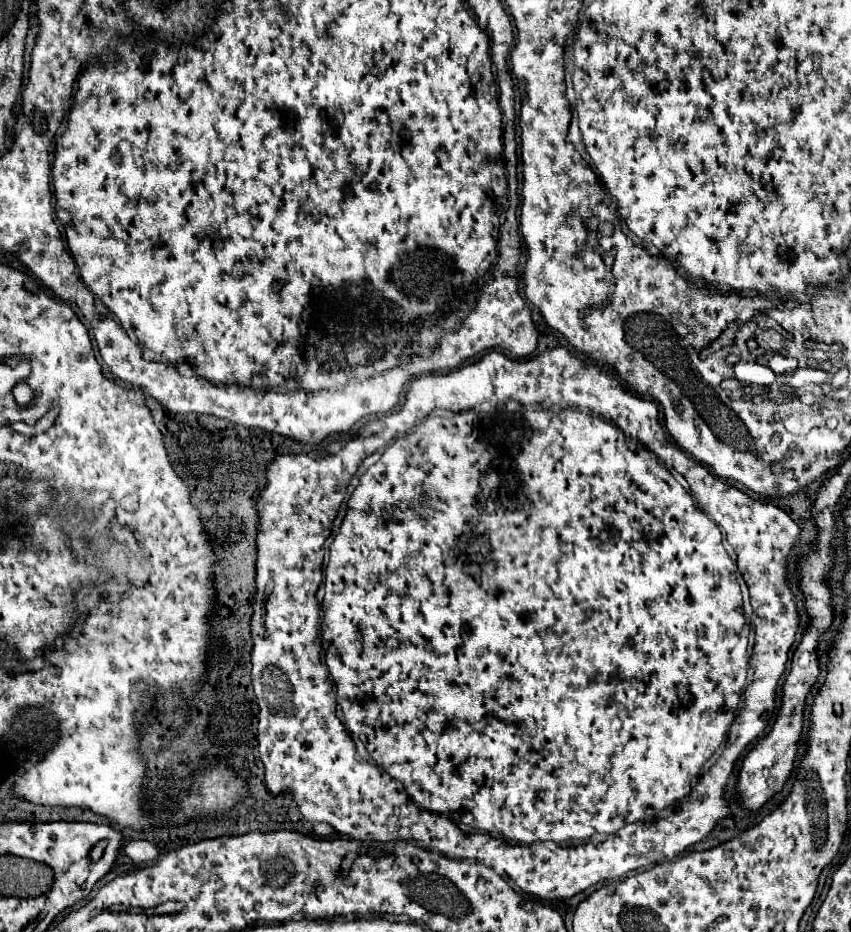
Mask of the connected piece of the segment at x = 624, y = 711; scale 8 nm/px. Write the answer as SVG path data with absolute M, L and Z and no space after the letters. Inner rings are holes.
M556 347L556 349L550 349L550 351L546 351L546 353L542 353L542 355L538 355L538 357L530 357L530 359L510 359L510 357L506 357L506 355L502 355L502 353L498 353L498 351L490 351L490 353L486 353L486 355L482 355L482 357L480 357L480 359L478 359L478 361L476 361L476 363L468 363L468 365L462 365L462 367L460 367L460 369L456 369L456 371L452 371L452 373L446 373L446 375L442 375L442 373L430 373L430 372L429 372L429 373L424 373L424 374L422 374L422 375L420 375L420 376L418 376L418 377L416 377L416 378L414 378L414 379L412 379L412 380L410 380L410 381L409 381L409 382L408 382L408 383L407 383L407 384L406 384L406 385L405 385L405 386L404 386L404 387L405 387L405 389L404 389L404 393L403 393L403 394L401 394L401 393L400 393L400 399L399 399L399 403L398 403L398 406L397 406L397 405L396 405L396 407L394 407L394 409L393 409L393 410L392 410L392 412L390 412L390 413L392 413L392 415L390 415L390 413L389 413L389 414L388 414L388 415L384 415L384 416L381 416L381 417L373 417L373 420L372 420L372 421L370 421L370 422L368 422L368 423L367 423L367 424L366 424L366 425L365 425L365 426L364 426L364 427L363 427L363 428L361 428L361 429L360 429L360 431L359 431L359 432L357 432L357 433L346 433L346 434L339 434L339 435L338 435L338 436L335 436L335 440L334 440L334 436L330 436L330 437L327 437L327 439L325 439L325 440L324 440L324 441L323 441L323 445L321 445L321 447L320 447L320 446L319 446L319 447L318 447L318 448L317 448L317 449L315 449L315 450L313 450L313 451L310 451L310 452L308 452L308 453L298 453L298 455L276 455L276 457L274 457L274 459L272 459L272 461L270 461L270 465L268 465L268 467L266 467L266 483L268 483L268 485L272 485L272 487L264 487L264 489L262 489L262 491L260 491L260 495L258 495L258 501L256 501L256 507L258 507L258 517L260 517L260 521L258 521L258 537L256 537L256 549L258 549L258 557L256 557L256 593L254 593L254 597L252 597L252 601L250 601L250 605L252 605L252 619L250 619L250 631L252 631L252 643L254 643L254 647L252 647L252 685L254 685L254 693L256 693L256 699L258 699L258 707L260 707L260 715L258 715L258 719L260 719L260 723L258 723L258 743L260 743L260 747L258 747L258 750L259 750L259 753L260 753L260 759L262 759L262 763L264 763L264 767L266 767L266 787L268 787L268 791L270 791L270 793L272 793L272 795L280 795L280 793L290 793L290 795L292 795L292 799L294 799L294 801L296 801L296 803L298 803L298 807L300 807L300 813L302 813L302 815L304 815L304 819L306 819L306 821L310 821L310 823L328 823L328 825L332 825L332 827L334 827L334 829L336 829L336 833L340 833L340 835L346 835L346 837L350 837L350 839L356 839L356 841L360 841L360 842L364 842L364 841L380 841L380 843L390 843L390 841L412 841L412 839L414 839L414 843L416 843L416 845L418 845L418 847L422 847L422 849L428 849L428 851L432 851L432 853L440 853L440 855L446 855L446 857L450 857L450 859L470 859L470 861L478 861L478 863L484 863L484 865L488 865L488 867L492 867L492 869L496 869L496 871L498 871L498 873L504 873L504 875L508 875L508 877L510 877L510 879L512 879L512 881L514 881L514 883L516 883L516 885L518 885L518 887L520 887L520 889L522 889L522 891L524 891L524 893L528 893L528 895L532 895L532 897L536 897L536 899L544 899L544 901L554 901L554 899L570 899L570 897L574 897L574 895L578 895L578 893L582 893L582 891L586 891L586 889L590 889L590 887L594 887L594 885L598 885L598 883L602 883L602 881L606 881L606 879L624 879L624 877L626 877L626 875L628 875L628 873L630 873L630 871L636 871L636 869L642 869L642 867L648 867L648 865L658 865L658 863L668 863L668 861L674 861L674 859L676 859L676 857L680 857L680 855L682 855L682 853L684 853L684 851L686 851L686 849L688 849L688 847L690 847L690 845L694 845L694 843L700 843L700 841L704 841L704 839L706 839L706 837L708 837L708 835L710 835L710 831L712 831L712 829L714 829L714 827L716 827L716 823L720 823L720 821L722 821L722 819L726 819L726 817L728 817L728 815L730 815L730 803L728 803L728 799L726 799L726 795L724 795L724 793L726 793L726 783L728 783L728 779L730 779L730 773L732 773L732 767L734 767L734 763L736 763L736 759L738 759L738 757L740 757L740 755L742 755L742 751L744 751L744 749L746 749L746 747L748 747L748 745L750 745L750 741L754 741L754 739L756 739L756 737L760 737L760 735L762 735L762 734L763 734L763 733L764 733L764 731L765 731L765 730L766 730L766 729L767 729L767 727L768 727L768 715L766 715L766 714L764 714L764 713L772 713L772 714L773 714L773 711L774 711L774 709L775 709L775 707L776 707L776 687L778 687L778 681L780 681L780 677L782 677L782 675L784 675L784 671L786 671L786 661L788 661L788 651L790 651L790 647L792 647L792 643L794 643L794 639L796 639L796 633L798 633L798 631L800 631L800 613L798 613L798 607L796 607L796 599L794 599L794 593L792 593L792 589L790 589L790 581L788 581L788 577L790 577L790 573L788 573L788 557L790 557L790 551L792 551L792 549L794 549L794 545L796 545L796 543L798 543L798 541L800 541L800 527L798 527L798 525L796 525L796 523L794 523L794 521L792 521L792 519L790 519L790 517L788 517L788 513L784 513L784 511L782 511L782 509L778 509L778 507L776 507L776 505L772 505L772 503L768 503L768 501L764 501L764 503L762 503L762 501L756 501L756 499L752 499L752 497L748 497L748 495L746 495L746 493L742 493L742 491L740 491L740 489L736 489L736 487L730 487L730 485L728 485L728 483L724 483L724 481L720 481L720 479L718 479L718 477L714 477L714 475L712 475L712 473L710 473L710 469L708 469L708 467L706 467L706 465L702 465L702 463L698 463L698 461L696 461L696 459L694 459L694 457L692 457L692 455L690 455L690 453L686 453L686 451L682 451L682 449L680 449L680 447L678 447L678 445L676 445L676 443L674 443L674 441L672 441L672 439L670 439L670 437L668 437L668 435L666 435L666 431L664 431L664 429L662 429L662 425L660 425L660 417L658 417L658 407L656 407L656 405L654 405L654 403L652 403L652 401L648 401L648 399L640 399L640 397L636 397L636 395L634 395L634 393L630 393L630 391L628 391L628 389L626 389L626 387L624 387L624 385L622 385L622 383L620 383L620 381L618 381L618 379L616 379L616 377L612 377L612 375L610 375L610 373L608 373L608 371L604 371L604 369L602 369L602 367L598 367L598 365L594 365L594 363L590 363L590 361L586 361L586 359L582 359L582 357L578 357L578 355L574 355L574 353L570 353L570 351L568 351L568 349L566 349L566 347ZM517 401L518 401L518 411L520 411L520 413L518 413L518 415L510 415L510 413L496 413L496 412L497 412L497 411L498 411L498 410L499 410L499 408L501 408L501 405L500 405L500 403L504 403L504 404L505 404L505 405L506 405L506 404L511 404L511 405L512 405L512 404L517 404ZM375 452L378 452L378 453L380 453L380 454L381 454L381 457L380 457L380 459L378 459L378 461L376 461L376 463L374 463L374 464L373 464L373 465L372 465L372 467L370 467L370 469L368 469L368 470L367 470L367 471L366 471L366 473L364 473L364 474L363 474L363 475L362 475L362 477L359 477L359 483L358 483L358 485L357 485L357 486L356 486L356 487L355 487L355 488L352 488L352 487L350 487L350 488L349 488L349 486L348 486L348 483L350 483L350 479L352 479L352 475L354 475L354 474L355 474L355 476L356 476L356 473L357 473L357 471L356 471L356 469L359 469L359 468L360 468L360 467L361 467L361 466L362 466L362 467L363 467L363 468L366 468L366 464L360 464L360 463L362 463L362 459L365 459L365 458L367 458L367 457L368 457L368 456L370 456L370 455L372 455L372 454L374 454L374 453L375 453ZM348 492L350 492L350 493L351 493L351 496L350 496L350 498L349 498L349 499L348 499L348 501L346 501L346 502L347 502L347 508L346 508L346 515L345 515L345 517L344 517L344 519L343 519L343 521L342 521L342 525L340 525L340 528L339 528L339 530L338 530L338 531L337 531L337 532L336 532L336 534L335 534L335 535L334 535L334 538L332 538L332 539L333 539L333 541L332 541L332 543L331 543L331 545L330 545L330 547L329 547L329 560L328 560L328 562L327 562L327 564L326 564L326 565L325 565L325 566L323 566L323 565L322 565L322 561L324 561L324 556L325 556L325 548L324 548L324 544L325 544L325 543L326 543L326 539L328 539L328 537L330 537L330 531L332 531L332 521L334 521L334 519L336 519L336 515L338 515L338 511L340 511L340 507L342 507L342 503L344 503L344 495L346 495L346 497L348 497L348 496L347 496L347 493L348 493ZM322 584L323 584L323 585L324 585L324 587L325 587L325 591L326 591L326 595L324 595L324 603L322 603L322 607L324 607L324 621L322 621L322 647L324 647L324 653L326 653L326 658L325 658L325 663L326 663L326 665L327 665L327 667L328 667L328 668L327 668L327 667L326 667L326 665L322 665L322 663L320 663L320 643L318 643L318 633L316 633L316 631L318 631L318 627L320 627L320 619L318 619L318 611L320 611L320 609L318 609L318 603L316 603L316 591L318 591L318 585L322 585ZM743 609L754 609L754 613L752 613L752 619L750 619L750 625L752 625L752 627L754 627L754 631L756 631L756 645L754 645L754 653L752 653L752 657L750 657L750 655L748 655L748 651L746 651L746 649L748 649L748 633L750 633L750 625L748 625L748 621L746 621L746 617L744 617L744 611L743 611ZM748 665L752 665L752 669L754 669L754 679L752 679L752 683L750 683L750 685L748 685L748 687L746 687L746 673L748 673ZM336 702L337 702L337 703L338 703L338 705L339 705L339 706L340 706L340 707L342 707L342 713L343 713L343 717L344 717L344 723L345 723L345 725L346 725L346 727L344 727L344 723L342 723L342 721L340 721L340 719L338 719L338 717L336 717ZM346 728L347 728L347 729L348 729L348 731L350 731L350 733L352 733L352 735L354 735L354 737L358 737L358 739L360 739L360 741L362 741L362 743L364 743L364 747L366 747L366 751L368 751L368 753L370 753L370 757L372 757L372 761L374 761L374 763L376 763L376 765L378 765L378 767L380 767L380 769L382 769L382 771L384 771L384 773L388 773L388 775L390 775L390 777L392 777L392 779L390 779L390 777L388 777L388 775L386 775L386 781L384 781L384 777L382 777L382 773L380 773L380 769L378 769L378 767L376 767L376 765L372 765L372 763L368 763L368 761L364 761L364 759L362 759L362 757L360 757L360 755L358 755L358 753L356 753L356 747L354 747L354 741L352 741L352 737L350 737L350 735L348 735L348 731L346 731ZM728 729L730 729L730 735L728 735L728 745L726 745L726 751L724 751L724 753L722 753L722 752L723 752L723 750L724 750L724 748L725 748L725 746L722 746L722 748L721 748L721 749L718 749L718 747L720 747L720 745L722 745L722 743L724 743L724 741L726 741L726 733L728 733ZM713 763L714 763L714 767L710 767L710 769L708 769L708 771L704 771L704 773L702 773L702 767L704 767L704 765L712 765L712 764L713 764ZM698 773L702 773L702 777L700 777L700 781L698 781L698 785L696 785L696 793L694 793L694 795L692 795L692 799L690 799L690 801L684 801L684 803L680 803L680 799L684 799L684 797L686 797L686 799L688 799L688 795L690 795L690 789L692 789L692 781L694 781L694 779L698 779ZM676 803L680 803L680 807L678 807L678 811L676 811L676 813L672 813L672 815L670 815L670 817L666 817L666 819L658 819L658 821L654 821L654 823L632 823L632 825L628 825L628 823L630 823L630 821L648 821L648 819L652 819L652 817L656 817L656 815L658 815L658 813L662 813L662 811L664 811L664 809L668 809L668 807L672 807L672 805L676 805ZM454 821L456 821L456 823L464 823L464 825L468 825L468 827L472 827L472 829L482 829L482 831L486 831L486 833L492 833L492 835L494 835L494 837L502 837L502 839L508 839L508 841L516 841L516 843L520 843L520 845L510 845L510 843L506 843L506 841L500 841L500 839L498 839L498 841L496 841L496 839L494 839L494 837L490 837L490 835L486 835L486 833L470 833L470 835L468 835L468 833L464 833L464 831L462 831L462 829L460 829L460 827L458 827L458 825L454 825ZM594 833L616 833L616 835L614 835L614 837L608 837L608 839L606 839L606 841L604 841L604 843L584 843L584 845L558 845L558 843L572 843L572 841L584 841L584 839L590 839L590 837L592 837L592 835L594 835ZM606 865L634 865L634 869L626 869L626 873L614 873L614 869L606 869Z

